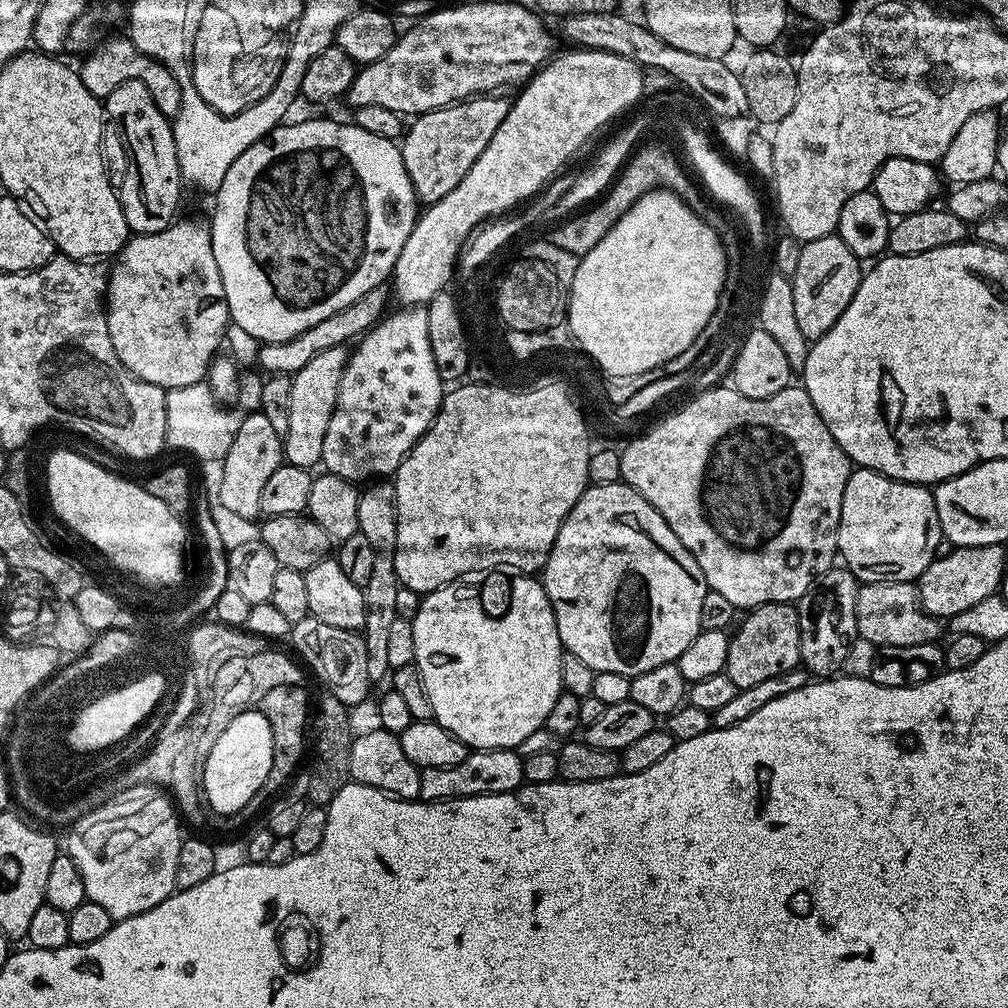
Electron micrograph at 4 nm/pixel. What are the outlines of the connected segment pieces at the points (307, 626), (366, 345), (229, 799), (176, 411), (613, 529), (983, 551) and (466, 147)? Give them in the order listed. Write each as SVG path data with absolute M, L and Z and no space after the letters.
M309 614L302 618L302 622L291 625L291 640L296 647L295 655L306 668L308 663L307 671L312 671L320 679L327 695L338 698L338 702L345 706L360 704L367 698L368 683L373 683L374 678L366 666L366 642L360 632L342 630L342 626L329 626L327 622L322 622L322 618Z
M404 306L399 310L401 312L393 316L385 315L373 324L369 332L359 337L356 353L349 358L348 365L343 365L336 409L330 418L330 426L326 426L326 442L322 442L322 468L325 473L353 482L391 477L413 446L428 433L428 427L440 412L446 384L435 368L427 307Z
M260 710L238 714L238 718L222 730L218 742L207 749L206 755L202 769L203 799L209 809L212 807L217 812L217 817L233 816L261 795L266 774L270 774L274 762L274 734L270 734L270 722L266 722Z
M201 382L170 388L166 392L166 426L168 427L167 447L181 448L200 460L219 461L230 450L234 434L242 419L241 413L227 412L225 405L216 399L207 383Z
M623 482L619 484L592 484L585 488L576 505L570 510L570 514L560 523L558 538L548 552L548 561L542 569L542 583L552 603L552 609L556 612L558 634L565 649L580 648L580 632L576 632L576 628L580 628L580 604L584 604L584 600L610 600L606 610L604 610L604 612L608 612L608 616L606 616L606 634L608 634L608 640L614 648L614 654L618 656L618 662L622 662L624 666L630 666L630 664L634 666L636 656L640 656L640 652L638 652L640 648L636 648L634 636L636 636L636 628L638 630L646 628L646 618L648 618L648 612L650 612L648 604L652 600L652 640L648 640L648 652L644 652L644 664L640 664L642 673L654 670L654 666L674 664L682 654L682 650L686 650L686 646L690 646L690 642L694 642L694 638L702 631L700 626L702 622L702 598L706 598L706 594L710 590L708 583L704 580L702 570L694 558L694 554L690 554L690 550L686 550L686 546L682 546L682 542L678 542L674 530L670 530L670 526L662 518L662 514L658 514L658 510L654 510L654 506L650 506L650 502L646 502L646 498L642 498L642 494L638 494L631 486Z
M999 544L981 548L956 548L954 554L947 558L933 560L918 581L920 604L924 611L929 616L951 618L962 614L962 610L970 610L970 606L982 602L982 598L997 595L1002 578L1006 575L1004 550Z
M494 96L469 98L450 107L424 112L407 125L399 141L400 153L421 205L427 206L446 198L446 194L466 178L466 170L478 162L482 150L490 146L490 138L494 138L508 109L496 99Z

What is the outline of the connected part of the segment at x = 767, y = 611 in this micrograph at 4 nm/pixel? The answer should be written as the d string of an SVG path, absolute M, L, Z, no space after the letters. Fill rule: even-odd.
M763 604L745 616L748 617L744 621L739 621L740 629L738 624L731 633L724 667L737 690L754 686L765 678L778 678L778 674L801 667L800 613L792 604Z

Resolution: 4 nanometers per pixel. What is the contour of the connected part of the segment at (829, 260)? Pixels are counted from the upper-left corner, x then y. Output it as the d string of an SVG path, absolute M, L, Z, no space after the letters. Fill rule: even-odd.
M839 235L823 236L817 240L809 240L801 250L798 270L790 278L794 298L795 317L798 318L799 329L809 342L815 342L819 336L826 334L838 318L850 306L854 294L860 285L862 275L861 257L854 255L842 242Z

